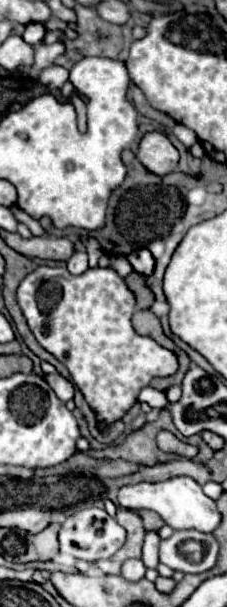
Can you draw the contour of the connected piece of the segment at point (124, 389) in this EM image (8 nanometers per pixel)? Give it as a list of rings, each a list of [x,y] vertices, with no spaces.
[[[39,266],[19,284],[17,302],[35,340],[61,364],[65,364],[83,398],[91,410],[95,410],[97,428],[103,436],[113,422],[121,420],[133,408],[141,388],[149,386],[155,376],[171,376],[179,368],[173,352],[167,352],[167,348],[155,344],[155,340],[139,336],[133,330],[131,316],[135,312],[135,296],[131,296],[131,290],[123,284],[123,278],[111,268],[97,266],[81,276],[73,276],[61,266]]]

